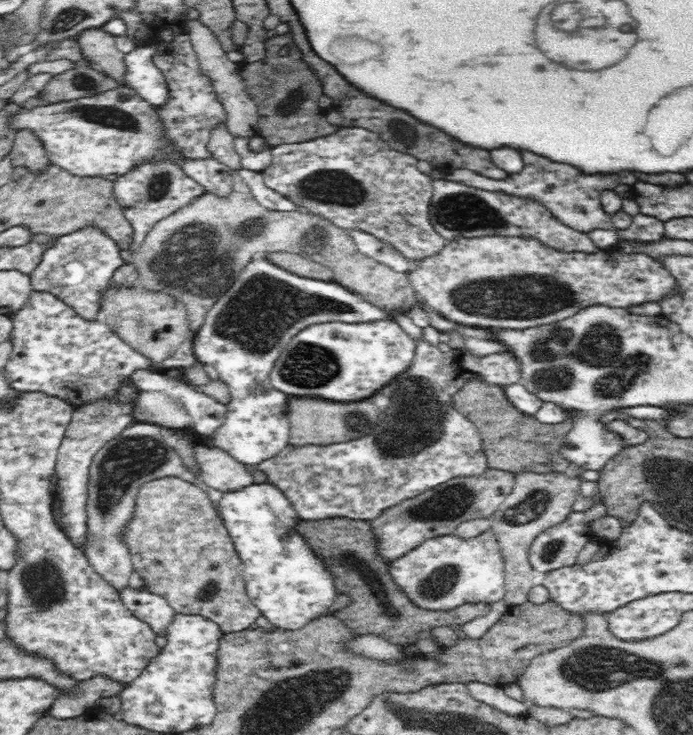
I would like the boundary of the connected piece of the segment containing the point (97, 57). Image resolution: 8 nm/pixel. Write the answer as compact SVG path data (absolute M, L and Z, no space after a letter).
M86 28L82 30L76 40L80 42L82 54L102 72L108 72L110 78L120 82L122 86L128 86L124 80L126 68L124 68L124 52L118 50L116 36L106 32L104 28Z

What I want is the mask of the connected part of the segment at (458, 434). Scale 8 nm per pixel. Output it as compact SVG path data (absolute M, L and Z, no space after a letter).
M404 312L394 314L394 318L406 330L406 334L414 338L416 354L412 364L408 366L408 372L400 374L398 378L394 378L390 384L386 384L382 390L378 390L372 396L372 402L380 408L380 420L378 424L374 424L372 432L364 438L342 442L342 444L328 444L328 446L306 444L298 448L288 444L278 456L252 466L252 470L266 472L268 482L280 488L288 496L300 520L330 520L340 516L346 520L370 522L378 518L386 508L416 498L422 492L446 484L448 480L482 476L490 470L490 462L484 452L484 440L480 436L480 430L472 420L468 420L452 406L452 398L458 390L464 390L464 386L468 386L472 380L482 380L490 386L500 386L500 388L520 384L522 380L520 360L516 360L512 352L490 354L490 356L488 354L476 356L466 348L450 348L444 352L438 346L430 344L424 336L424 328L416 326Z

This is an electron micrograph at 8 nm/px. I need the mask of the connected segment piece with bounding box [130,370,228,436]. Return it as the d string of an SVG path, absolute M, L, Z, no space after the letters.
M136 370L130 376L132 384L142 392L166 392L170 398L176 398L184 404L188 414L194 422L194 432L212 436L218 428L226 422L228 406L210 398L204 392L194 390L192 384L188 384L182 378L168 378L162 372L154 370Z

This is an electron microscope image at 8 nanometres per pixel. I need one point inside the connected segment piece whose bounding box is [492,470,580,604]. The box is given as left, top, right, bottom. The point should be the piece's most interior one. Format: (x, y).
(539, 501)

